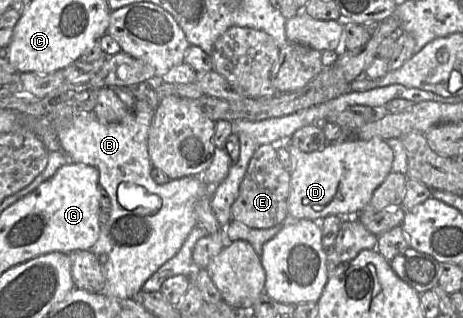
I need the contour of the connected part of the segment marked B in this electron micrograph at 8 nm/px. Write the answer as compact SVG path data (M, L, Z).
M136 99L130 113L120 122L117 123L103 123L98 120L94 112L77 113L70 120L61 123L56 127L56 135L60 143L61 150L65 153L68 159L75 163L83 163L95 167L99 172L99 185L103 187L109 195L111 200L111 209L109 210L109 219L100 227L100 234L96 243L91 247L90 251L97 257L105 277L104 288L99 292L100 294L117 297L121 299L133 298L139 292L144 283L167 261L173 258L182 248L187 237L192 229L198 225L197 216L195 213L196 203L204 196L212 194L210 188L200 176L186 176L174 180L169 180L166 184L160 185L154 181L151 176L152 163L148 151L148 136L151 123L155 115L156 108L152 107L147 101Z

